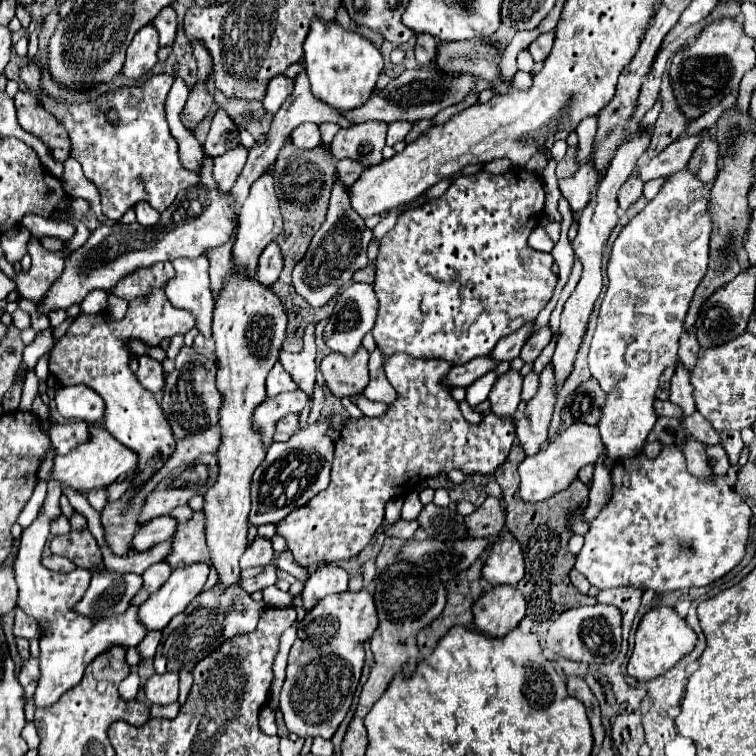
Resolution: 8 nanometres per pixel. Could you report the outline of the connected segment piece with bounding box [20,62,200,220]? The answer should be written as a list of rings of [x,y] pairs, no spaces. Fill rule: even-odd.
[[[30,62],[20,68],[20,80],[28,86],[30,92],[36,92],[40,96],[42,106],[64,124],[70,136],[72,156],[82,164],[86,178],[94,180],[94,184],[98,186],[102,196],[102,212],[110,220],[120,220],[129,208],[140,201],[148,201],[152,208],[163,212],[172,204],[172,200],[180,190],[184,190],[186,186],[194,186],[200,180],[200,174],[190,172],[180,164],[178,142],[170,134],[170,126],[166,120],[164,106],[166,106],[166,96],[170,92],[174,76],[154,74],[142,86],[122,86],[122,88],[116,88],[114,92],[100,94],[94,100],[88,100],[84,104],[70,104],[70,106],[66,102],[54,102],[48,94],[40,92],[40,76],[42,76],[42,64],[38,62]]]

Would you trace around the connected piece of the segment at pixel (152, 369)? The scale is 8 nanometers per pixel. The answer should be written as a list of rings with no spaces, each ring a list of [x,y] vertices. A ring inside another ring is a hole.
[[[148,354],[138,356],[138,362],[140,362],[140,368],[138,368],[138,372],[136,372],[138,382],[140,382],[146,390],[150,390],[150,392],[162,390],[162,386],[164,386],[162,364],[156,362],[154,358],[150,358]]]

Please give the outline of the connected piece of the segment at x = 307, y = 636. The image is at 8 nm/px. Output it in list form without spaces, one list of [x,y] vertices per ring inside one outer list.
[[[368,590],[360,592],[340,592],[322,598],[312,610],[306,612],[304,620],[298,624],[298,636],[290,648],[288,666],[286,666],[286,680],[280,692],[280,710],[284,714],[284,722],[290,734],[298,734],[300,738],[326,738],[330,740],[332,734],[338,730],[340,722],[346,718],[354,692],[360,680],[360,672],[364,666],[364,642],[374,634],[376,620],[376,606]]]

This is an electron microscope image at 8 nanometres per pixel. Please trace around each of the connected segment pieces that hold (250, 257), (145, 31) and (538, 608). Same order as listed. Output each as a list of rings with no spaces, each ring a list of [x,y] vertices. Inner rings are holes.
[[[268,170],[252,184],[250,194],[248,194],[246,202],[240,208],[238,234],[236,234],[234,252],[232,252],[234,254],[234,264],[244,266],[248,274],[256,274],[258,256],[262,254],[262,250],[266,248],[268,242],[278,238],[280,232],[282,232],[282,214],[280,214],[280,206],[278,206],[278,196],[274,192],[274,178],[272,178],[272,174]]]
[[[152,24],[140,28],[128,46],[124,74],[128,78],[140,78],[148,70],[152,70],[152,66],[158,62],[158,58],[156,58],[158,48],[160,48],[158,30]]]
[[[514,440],[508,458],[502,462],[502,466],[498,466],[494,476],[502,488],[502,500],[506,508],[506,528],[520,542],[524,558],[526,558],[526,576],[516,584],[516,588],[524,594],[528,602],[528,616],[534,622],[544,622],[568,608],[596,602],[596,598],[586,596],[580,590],[576,590],[568,578],[568,572],[574,568],[574,562],[576,562],[576,556],[568,550],[568,540],[572,536],[572,530],[568,528],[568,518],[582,506],[584,500],[588,500],[588,486],[584,488],[584,484],[576,478],[566,490],[562,490],[562,494],[554,494],[554,498],[546,502],[538,502],[538,504],[518,502],[518,496],[516,496],[518,452],[524,452],[524,450],[520,442]]]

